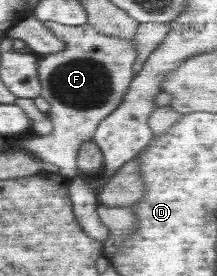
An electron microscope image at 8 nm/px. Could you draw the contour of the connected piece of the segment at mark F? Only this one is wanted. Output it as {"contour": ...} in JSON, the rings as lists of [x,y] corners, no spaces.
{"contour":[[[43,20],[43,24],[65,43],[65,50],[42,54],[37,62],[40,96],[50,105],[47,115],[53,123],[53,132],[49,136],[25,139],[21,149],[52,163],[61,176],[77,180],[76,161],[81,143],[93,141],[98,125],[121,105],[132,82],[138,54],[136,43],[131,39],[101,35],[88,23],[70,26]]]}

